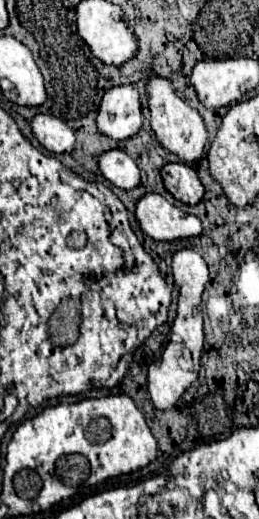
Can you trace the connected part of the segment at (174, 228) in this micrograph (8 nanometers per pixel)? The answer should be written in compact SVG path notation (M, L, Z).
M145 193L135 205L135 219L141 231L157 241L173 241L201 235L201 221L187 215L159 193Z

